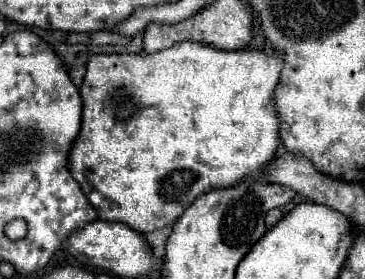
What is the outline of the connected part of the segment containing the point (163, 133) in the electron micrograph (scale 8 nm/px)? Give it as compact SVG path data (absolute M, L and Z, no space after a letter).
M183 40L181 44L175 44L171 48L153 52L153 54L93 54L87 62L87 74L81 84L81 98L83 98L83 118L81 118L81 132L73 144L73 150L69 154L69 170L73 178L79 182L83 194L91 202L91 206L97 210L101 220L107 222L121 222L131 226L133 230L147 234L163 226L171 226L185 208L201 194L211 188L223 188L223 186L235 186L237 182L263 172L263 168L277 156L279 142L281 142L281 116L275 112L275 88L279 84L279 72L283 68L283 54L281 52L265 52L265 50L231 50L225 52L221 48L213 48L207 44L197 44L191 40Z

